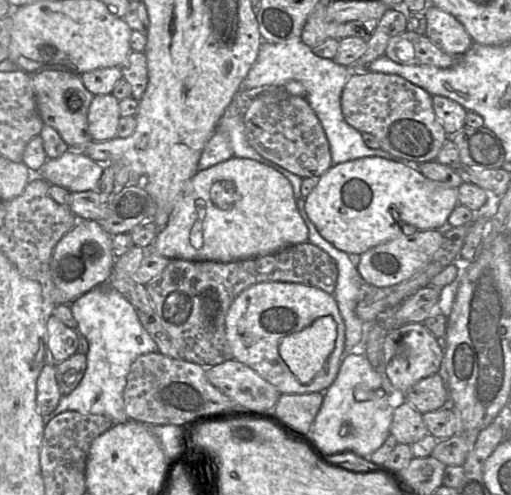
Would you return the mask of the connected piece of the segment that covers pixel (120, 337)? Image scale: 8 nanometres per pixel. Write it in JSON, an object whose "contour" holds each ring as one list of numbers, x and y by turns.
{"contour":[[107,282,84,294,78,300,69,303,73,317,77,321,77,333,87,338,89,351,87,367,79,385,69,394,62,395,54,411,43,416,45,425,58,414,65,411,77,411,81,414,99,414,110,418,114,424,129,420,124,410,123,392,127,375,133,362,141,355,158,352,158,346,144,329,136,310,129,301]]}

